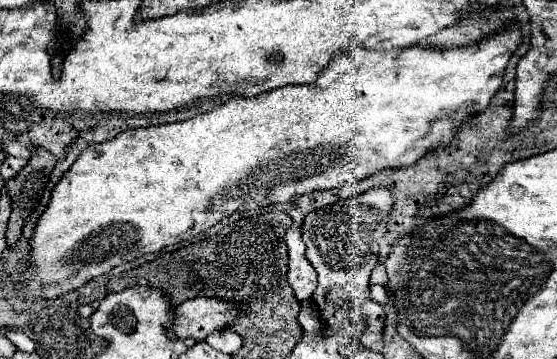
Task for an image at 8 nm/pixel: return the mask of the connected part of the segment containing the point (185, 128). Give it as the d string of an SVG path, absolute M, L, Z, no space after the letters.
M516 27L508 31L500 31L496 35L490 35L486 41L480 41L478 45L472 47L462 47L462 49L442 49L442 47L422 47L422 45L412 45L400 51L390 51L390 53L372 53L364 49L348 49L346 53L340 53L332 59L328 69L324 69L314 85L286 85L278 87L266 93L260 93L256 97L232 97L224 105L196 115L186 121L170 123L170 125L156 125L156 127L138 127L138 129L128 129L120 133L116 139L106 141L106 143L96 143L94 147L86 147L80 157L74 161L74 165L62 175L62 179L56 183L52 189L52 197L36 221L34 235L30 237L30 251L26 257L26 265L22 271L18 271L18 283L16 283L16 293L22 299L58 299L64 293L78 291L82 285L88 281L106 275L110 269L116 265L134 261L140 255L146 253L156 253L164 249L166 245L186 241L200 231L210 229L218 221L230 217L236 211L250 211L250 209L260 209L266 205L276 205L290 201L298 195L310 193L310 191L324 191L324 189L334 189L342 183L356 183L364 177L370 177L378 173L380 169L392 169L392 167L404 167L412 165L418 161L428 149L432 149L438 143L450 143L456 129L466 121L466 117L480 113L488 107L492 95L500 89L502 85L502 75L508 65L510 55L516 51L520 43L520 31Z

